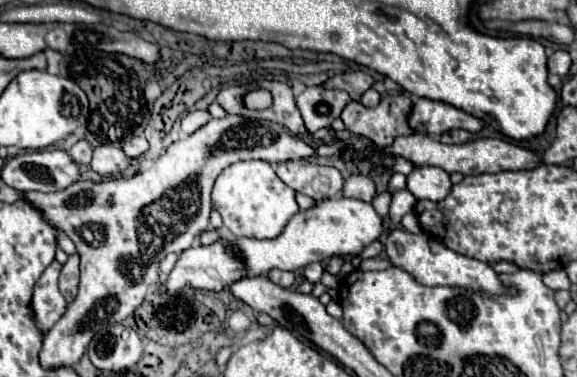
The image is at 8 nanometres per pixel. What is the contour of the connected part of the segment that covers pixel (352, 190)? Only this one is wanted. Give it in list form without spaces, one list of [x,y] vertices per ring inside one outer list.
[[[351,175],[347,181],[345,181],[345,187],[343,187],[343,193],[347,197],[353,197],[353,199],[361,199],[361,201],[367,201],[371,203],[373,197],[377,195],[377,189],[375,189],[375,183],[371,177],[365,177],[365,175]]]

